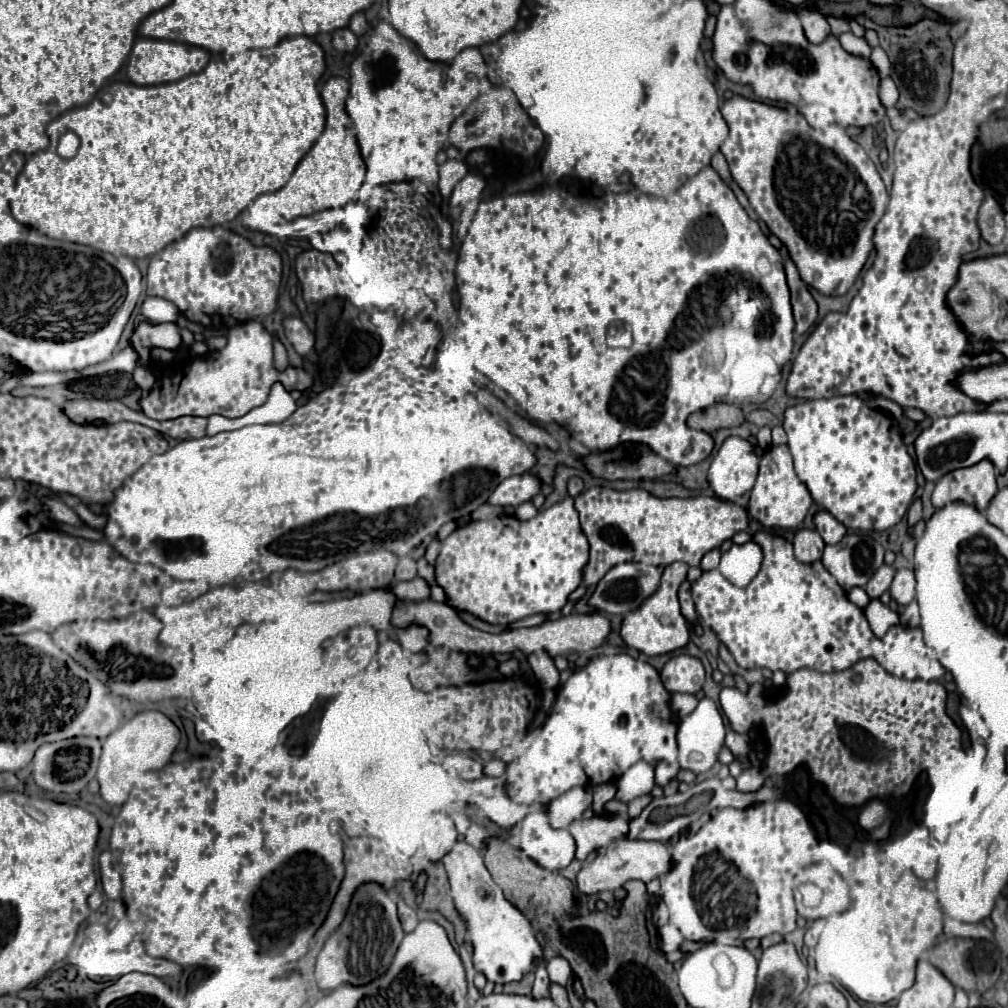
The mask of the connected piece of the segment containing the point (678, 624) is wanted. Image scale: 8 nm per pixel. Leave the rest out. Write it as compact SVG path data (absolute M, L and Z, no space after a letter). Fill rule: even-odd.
M658 588L650 598L646 598L646 602L642 602L638 610L624 616L620 624L620 636L628 646L644 652L646 656L658 656L686 646L690 638L690 630L688 630L688 622L680 614L676 592Z

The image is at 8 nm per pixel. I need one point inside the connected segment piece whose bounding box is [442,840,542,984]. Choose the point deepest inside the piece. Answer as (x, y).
(504, 945)

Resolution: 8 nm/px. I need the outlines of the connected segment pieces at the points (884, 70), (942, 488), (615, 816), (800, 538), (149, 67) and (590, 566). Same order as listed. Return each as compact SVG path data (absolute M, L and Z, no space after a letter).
M876 47L872 49L869 60L872 62L874 68L878 70L878 74L880 77L884 78L890 76L892 65L888 58L888 55L881 47Z
M982 460L978 462L978 466L968 466L944 474L936 482L932 504L934 508L942 508L944 504L958 500L972 504L980 512L984 512L996 490L996 470L994 466L990 466L990 462Z
M610 812L610 818L606 818L606 814L596 814L592 818L574 820L568 826L568 832L576 840L576 860L584 862L590 852L602 854L610 850L614 842L626 838L628 820L618 812Z
M802 528L796 532L794 538L794 554L800 562L816 562L822 556L824 550L824 540L820 538L820 534L816 530L808 530Z
M140 38L134 44L132 56L128 60L128 78L134 84L164 84L164 82L176 82L188 74L196 74L204 70L204 66L210 62L210 54L204 48L182 44L182 42L168 42L168 40L150 40Z
M590 488L590 490L584 490L582 494L578 494L574 498L574 508L578 510L580 514L580 530L586 534L588 538L588 544L590 544L590 558L586 562L586 566L582 568L582 584L586 588L592 588L612 566L620 564L620 562L644 562L644 564L652 564L652 566L668 566L672 562L686 562L688 566L698 566L700 564L700 558L712 550L712 548L718 548L724 540L730 540L734 534L742 532L748 528L748 518L746 518L746 512L738 506L738 504L732 504L732 502L724 502L720 498L708 498L708 496L698 496L698 498L658 498L646 490L612 490L612 488Z

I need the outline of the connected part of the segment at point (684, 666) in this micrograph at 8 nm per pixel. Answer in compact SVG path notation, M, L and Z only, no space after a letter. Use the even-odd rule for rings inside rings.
M678 654L664 664L660 676L668 692L696 694L704 684L704 666L690 654Z

